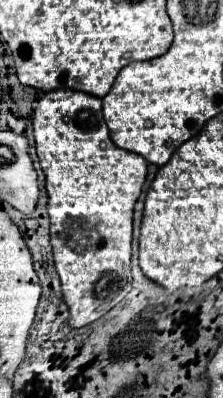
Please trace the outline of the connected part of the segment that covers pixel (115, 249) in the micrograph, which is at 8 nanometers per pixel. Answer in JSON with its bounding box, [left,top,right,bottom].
[33,90,147,328]

